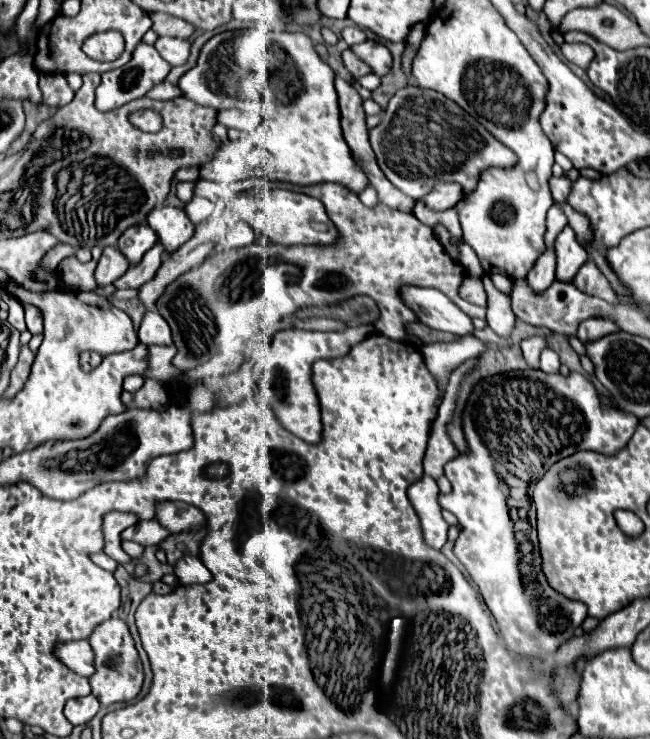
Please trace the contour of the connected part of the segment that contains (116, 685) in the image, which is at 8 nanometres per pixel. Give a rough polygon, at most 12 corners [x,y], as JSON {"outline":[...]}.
{"outline":[[112,616],[92,632],[100,704],[130,702],[144,670],[128,626]]}

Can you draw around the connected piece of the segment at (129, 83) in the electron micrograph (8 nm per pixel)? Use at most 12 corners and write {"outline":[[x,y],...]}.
{"outline":[[140,42],[132,60],[102,74],[100,112],[142,98],[170,64]]}

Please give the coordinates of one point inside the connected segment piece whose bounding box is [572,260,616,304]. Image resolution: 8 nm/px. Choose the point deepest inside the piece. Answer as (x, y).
(589, 279)

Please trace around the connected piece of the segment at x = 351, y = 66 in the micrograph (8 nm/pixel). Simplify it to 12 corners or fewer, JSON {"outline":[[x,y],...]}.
{"outline":[[352,50],[342,52],[346,70],[354,78],[362,78],[370,72]]}

